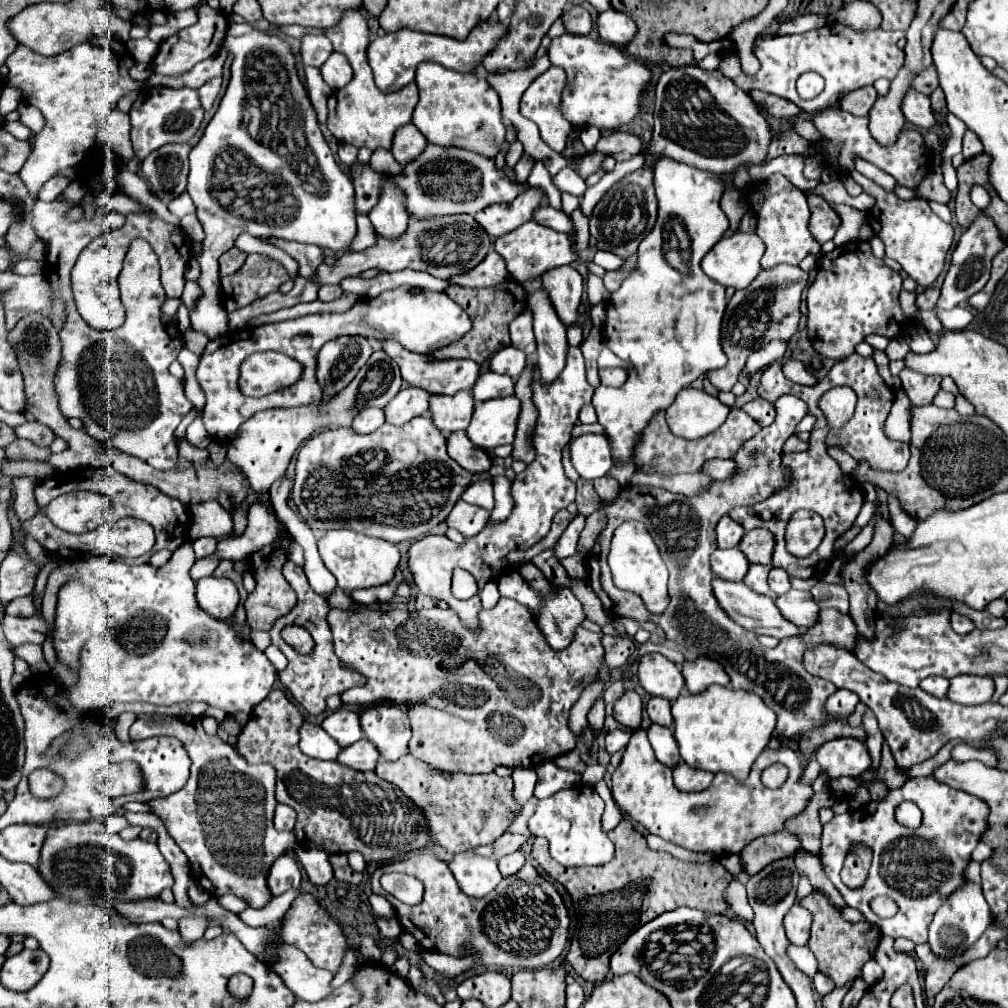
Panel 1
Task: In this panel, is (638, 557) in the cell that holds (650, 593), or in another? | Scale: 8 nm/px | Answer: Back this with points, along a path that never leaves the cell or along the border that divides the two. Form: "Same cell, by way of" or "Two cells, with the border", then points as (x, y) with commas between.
Same cell, by way of (647, 592)

